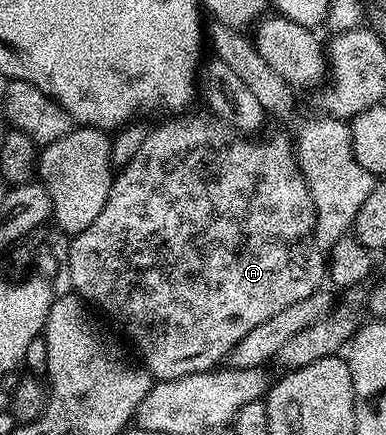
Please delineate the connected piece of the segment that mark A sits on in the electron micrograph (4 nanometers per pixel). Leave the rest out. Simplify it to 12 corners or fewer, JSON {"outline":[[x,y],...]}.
{"outline":[[148,129],[69,286],[152,379],[325,282],[290,137]]}

